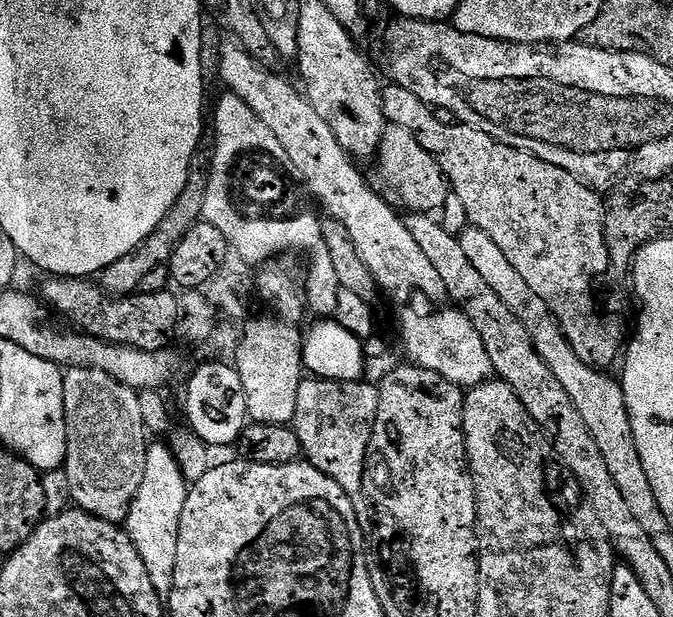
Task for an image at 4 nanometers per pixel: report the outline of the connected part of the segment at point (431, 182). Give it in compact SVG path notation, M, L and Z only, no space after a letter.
M385 127L375 164L370 183L389 204L400 210L409 208L407 211L412 214L432 214L443 208L450 193L448 181L438 162L418 143L414 134L410 134L410 130Z

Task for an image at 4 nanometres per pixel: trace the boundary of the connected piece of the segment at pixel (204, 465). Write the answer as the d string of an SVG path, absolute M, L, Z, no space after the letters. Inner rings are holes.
M190 430L173 434L170 444L171 452L164 444L149 443L148 457L140 474L140 485L132 505L128 507L126 531L134 542L146 570L150 574L150 582L157 593L167 593L172 586L174 562L178 558L178 526L182 506L188 497L189 481L184 481L184 472L193 481L202 476L211 465L209 445L197 438Z

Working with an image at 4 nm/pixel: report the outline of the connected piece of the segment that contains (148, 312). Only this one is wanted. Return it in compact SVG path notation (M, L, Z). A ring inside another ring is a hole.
M57 276L45 280L48 281L44 284L42 300L47 307L49 304L58 315L65 316L72 323L69 325L99 340L109 340L112 344L126 344L131 348L156 352L169 343L168 335L175 330L176 323L179 325L182 320L182 304L178 296L175 296L177 293L172 290L113 296L100 301L101 289L94 286L91 279Z

